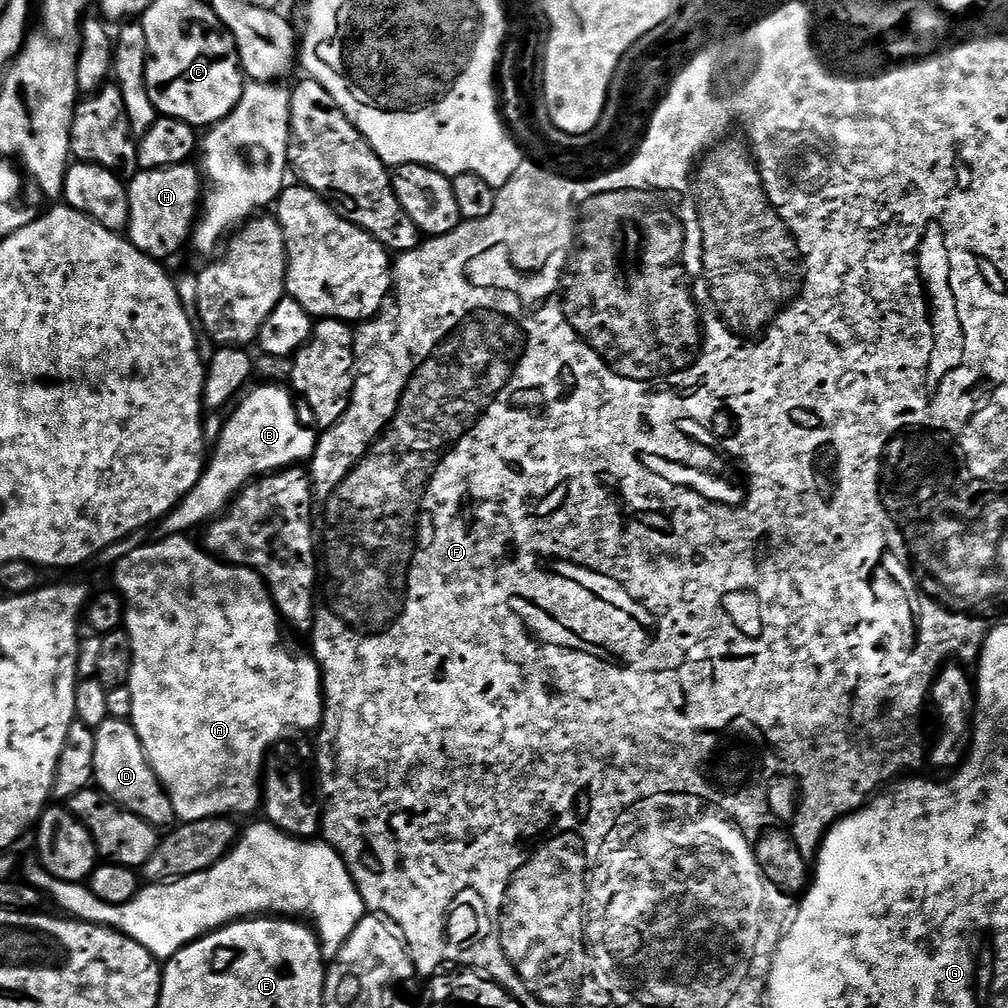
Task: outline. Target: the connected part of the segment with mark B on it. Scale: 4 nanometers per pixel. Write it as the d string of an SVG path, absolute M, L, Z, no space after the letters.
M260 384L256 389L254 388L235 405L236 413L225 422L224 429L220 432L220 441L216 444L216 453L213 456L211 453L204 473L201 474L194 490L190 490L190 494L183 496L180 503L163 520L159 521L158 529L160 528L159 535L161 537L188 534L191 533L191 528L196 528L199 524L207 525L216 517L223 516L228 505L235 500L236 495L253 480L311 461L312 455L316 452L318 432L315 427L307 428L300 421L300 416L296 413L297 401L294 399L293 393L285 385L284 389L280 384Z

